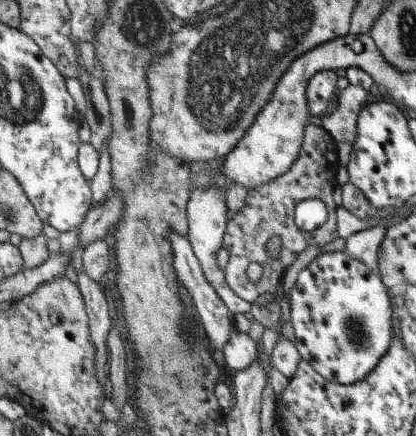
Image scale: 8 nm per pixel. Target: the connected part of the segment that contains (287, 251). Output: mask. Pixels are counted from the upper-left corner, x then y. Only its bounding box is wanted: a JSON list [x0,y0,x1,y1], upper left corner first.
[224,123,341,303]

